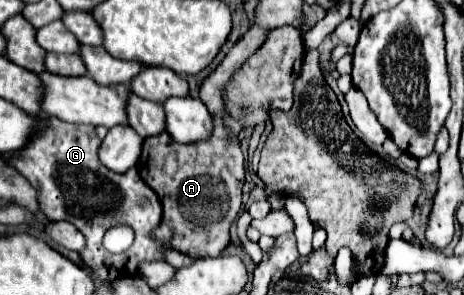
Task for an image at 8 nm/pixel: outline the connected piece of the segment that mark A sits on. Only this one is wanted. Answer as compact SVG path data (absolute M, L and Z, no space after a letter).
M213 116L213 134L195 144L179 144L167 132L145 138L137 170L163 206L159 224L163 228L157 226L153 232L159 244L169 244L191 258L219 256L225 252L229 246L229 228L241 210L245 158L239 140L231 136L221 116Z

